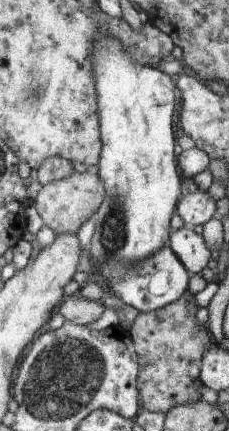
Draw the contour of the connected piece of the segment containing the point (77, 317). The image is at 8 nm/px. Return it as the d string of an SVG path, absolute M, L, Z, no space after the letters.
M79 292L69 296L65 304L58 308L66 322L86 327L91 327L93 322L97 322L104 311L102 301L87 300L81 297Z

